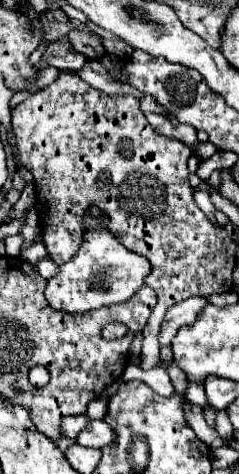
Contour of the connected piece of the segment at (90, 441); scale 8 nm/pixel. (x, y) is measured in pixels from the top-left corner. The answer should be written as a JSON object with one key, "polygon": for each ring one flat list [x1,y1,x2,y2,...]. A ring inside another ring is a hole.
{"polygon":[[91,420,89,426,77,436,77,444,87,448,103,448,113,444,115,436,117,434,113,432,113,428,109,428,109,424,105,424,103,420]]}

